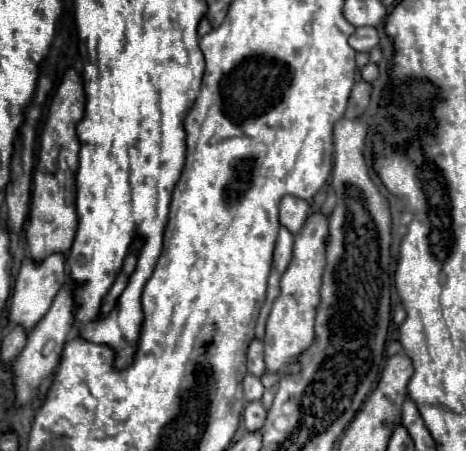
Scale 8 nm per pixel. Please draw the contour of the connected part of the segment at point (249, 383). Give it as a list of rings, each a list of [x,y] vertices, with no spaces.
[[[248,373],[248,375],[244,377],[244,397],[246,397],[248,401],[256,401],[256,399],[262,397],[262,393],[264,393],[264,387],[262,387],[260,379]]]

